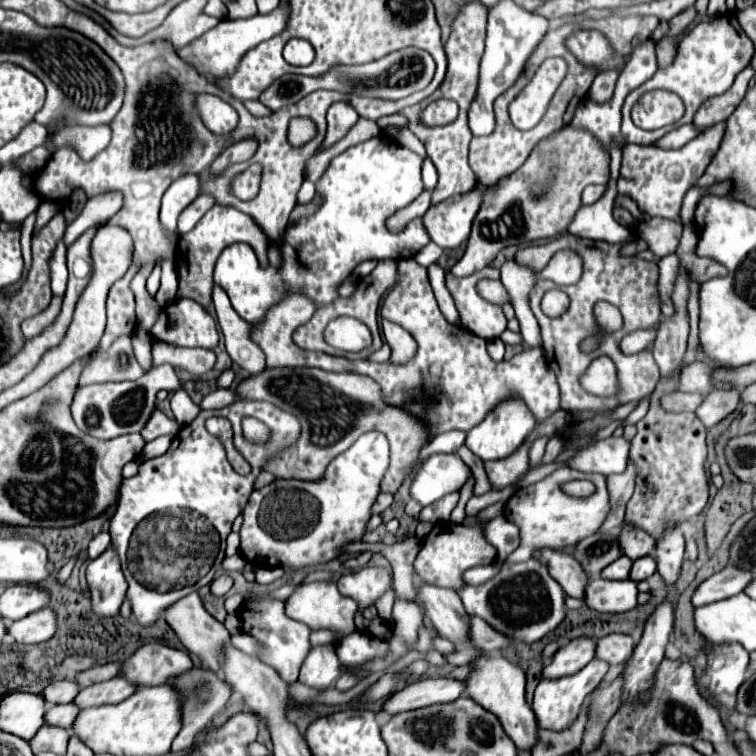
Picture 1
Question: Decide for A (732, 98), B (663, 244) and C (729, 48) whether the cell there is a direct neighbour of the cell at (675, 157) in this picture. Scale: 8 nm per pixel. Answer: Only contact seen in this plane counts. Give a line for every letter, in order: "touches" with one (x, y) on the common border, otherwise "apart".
A: touches (713, 124)
B: touches (663, 217)
C: touches (639, 144)

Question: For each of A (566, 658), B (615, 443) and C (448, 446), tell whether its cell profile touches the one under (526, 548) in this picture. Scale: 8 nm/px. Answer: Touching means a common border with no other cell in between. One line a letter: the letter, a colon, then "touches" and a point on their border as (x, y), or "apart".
A: apart
B: touches (586, 472)
C: apart

